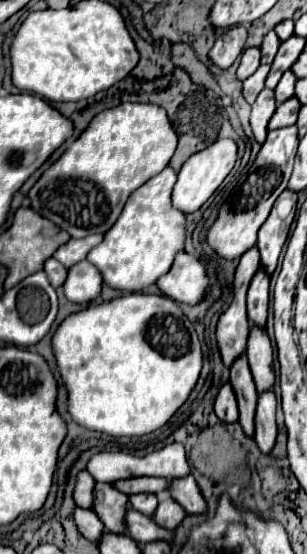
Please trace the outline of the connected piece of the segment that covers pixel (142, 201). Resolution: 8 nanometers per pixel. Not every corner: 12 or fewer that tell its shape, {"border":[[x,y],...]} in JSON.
{"border":[[166,166],[136,188],[86,260],[140,292],[184,248]]}

